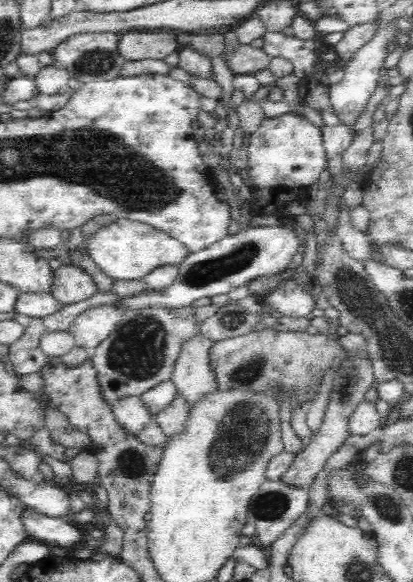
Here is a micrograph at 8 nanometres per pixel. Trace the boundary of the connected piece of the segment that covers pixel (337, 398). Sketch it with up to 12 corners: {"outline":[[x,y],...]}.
{"outline":[[362,335],[339,338],[338,366],[323,422],[280,481],[311,486],[350,435],[349,416],[371,387]]}

